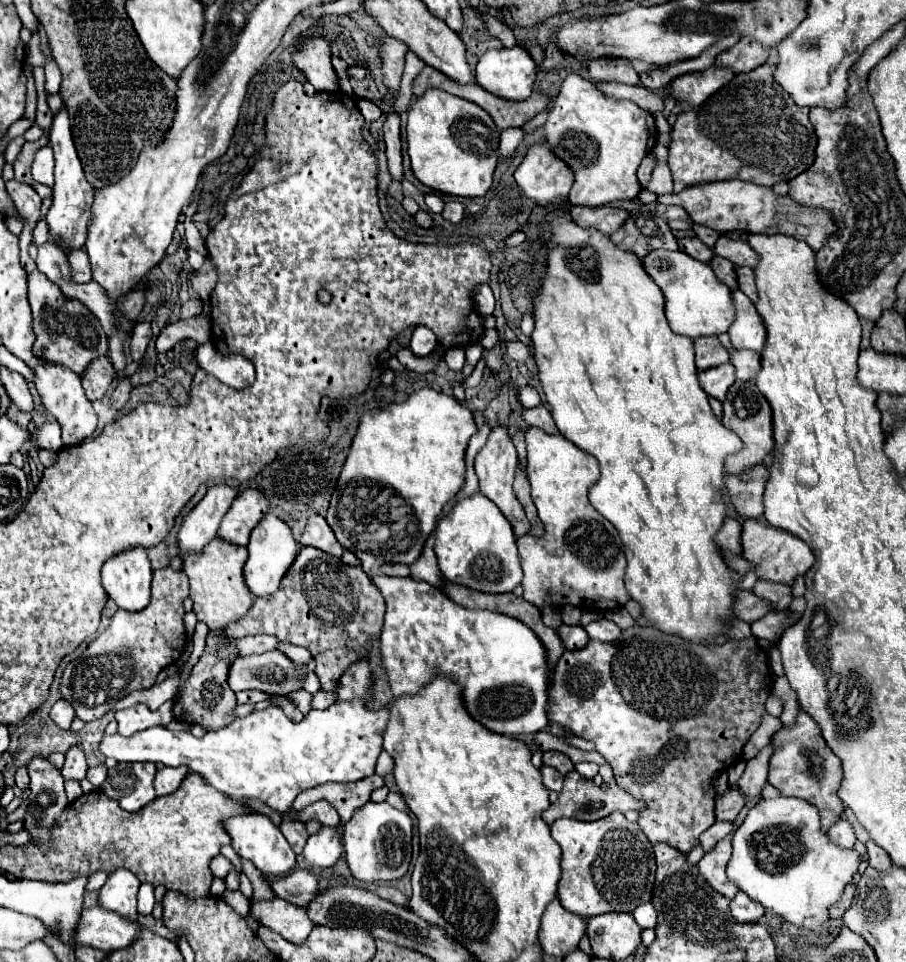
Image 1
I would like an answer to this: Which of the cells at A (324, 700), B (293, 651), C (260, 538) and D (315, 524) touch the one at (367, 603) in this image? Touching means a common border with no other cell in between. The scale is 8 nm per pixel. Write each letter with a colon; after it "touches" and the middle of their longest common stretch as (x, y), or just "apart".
A: touches (329, 690)
B: touches (299, 645)
C: touches (282, 578)
D: touches (322, 550)

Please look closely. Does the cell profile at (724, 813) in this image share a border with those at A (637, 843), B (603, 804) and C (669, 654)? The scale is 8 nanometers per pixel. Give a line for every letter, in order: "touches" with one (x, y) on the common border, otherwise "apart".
A: apart
B: apart
C: touches (714, 809)

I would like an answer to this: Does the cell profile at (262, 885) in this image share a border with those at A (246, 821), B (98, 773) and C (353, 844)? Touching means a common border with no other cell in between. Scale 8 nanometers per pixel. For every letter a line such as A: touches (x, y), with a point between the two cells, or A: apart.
A: touches (257, 868)
B: apart
C: apart

